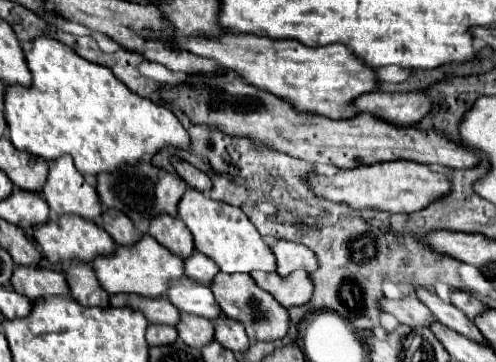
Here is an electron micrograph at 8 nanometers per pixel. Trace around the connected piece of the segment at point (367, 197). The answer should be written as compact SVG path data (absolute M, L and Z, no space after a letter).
M384 161L374 165L358 165L352 169L338 169L334 175L322 175L312 171L306 177L306 185L314 195L334 203L348 205L352 209L376 209L390 213L412 213L426 207L438 195L448 193L448 179L444 173L432 171L428 165L416 161Z

